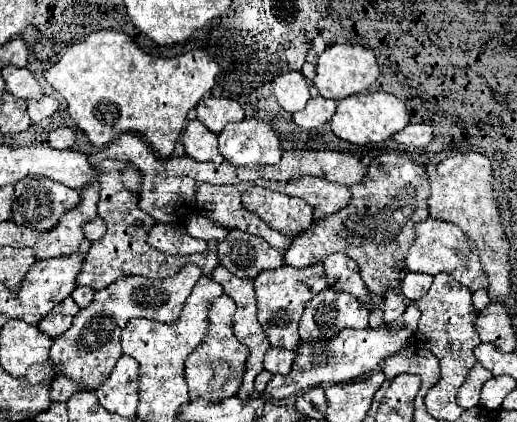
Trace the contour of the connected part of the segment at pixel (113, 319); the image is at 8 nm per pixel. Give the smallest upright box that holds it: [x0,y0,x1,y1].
[49,265,201,391]

